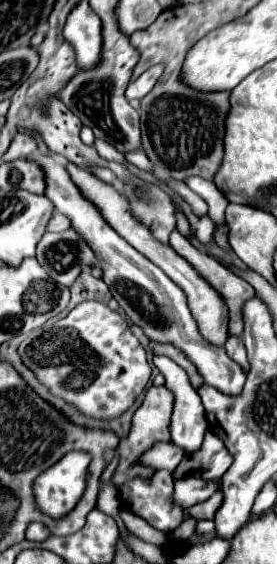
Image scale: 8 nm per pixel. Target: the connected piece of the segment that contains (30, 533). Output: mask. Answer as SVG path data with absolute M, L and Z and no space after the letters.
M30 523L26 529L26 539L30 541L44 541L50 535L50 531L42 523Z

